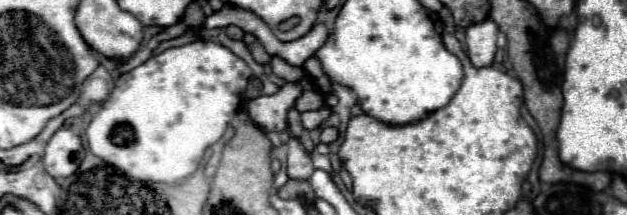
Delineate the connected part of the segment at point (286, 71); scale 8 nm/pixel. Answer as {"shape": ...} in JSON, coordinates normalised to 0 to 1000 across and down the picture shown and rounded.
{"shape":[[[440,256],[431,274],[431,312],[434,312],[437,349],[443,349],[443,358],[450,358],[456,377],[478,377],[488,349],[485,321],[469,312],[469,302],[456,293],[450,265],[440,265]]]}

